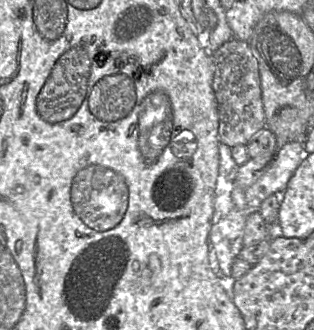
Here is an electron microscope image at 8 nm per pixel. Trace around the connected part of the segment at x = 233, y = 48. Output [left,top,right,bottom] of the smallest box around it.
[210,38,265,147]

